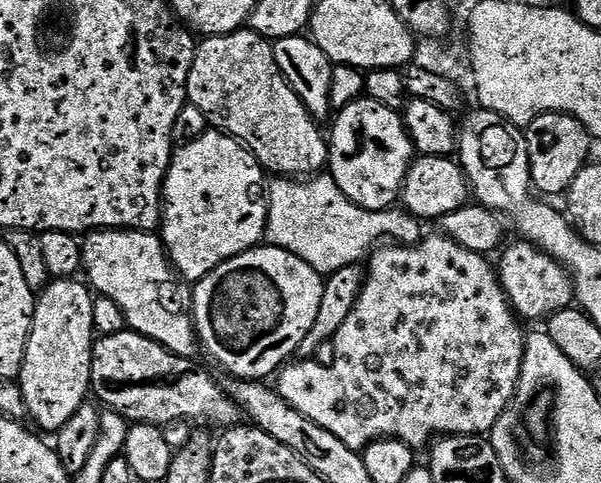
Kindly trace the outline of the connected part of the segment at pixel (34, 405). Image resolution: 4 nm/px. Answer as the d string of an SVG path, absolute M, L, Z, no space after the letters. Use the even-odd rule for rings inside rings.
M75 278L49 282L36 299L36 309L32 312L32 332L18 382L31 422L36 422L41 432L59 433L90 395L94 295L83 282L76 282Z

